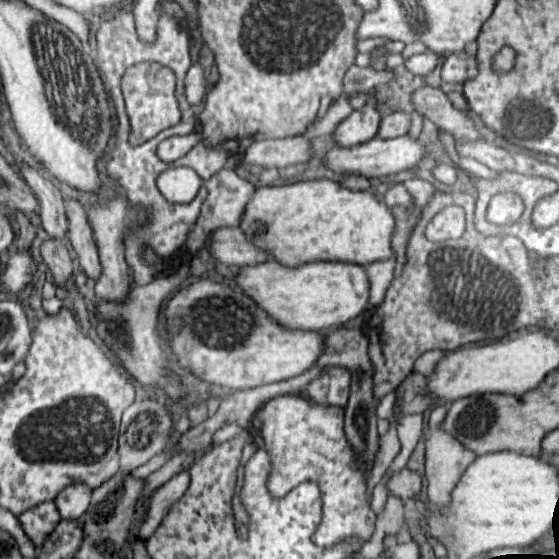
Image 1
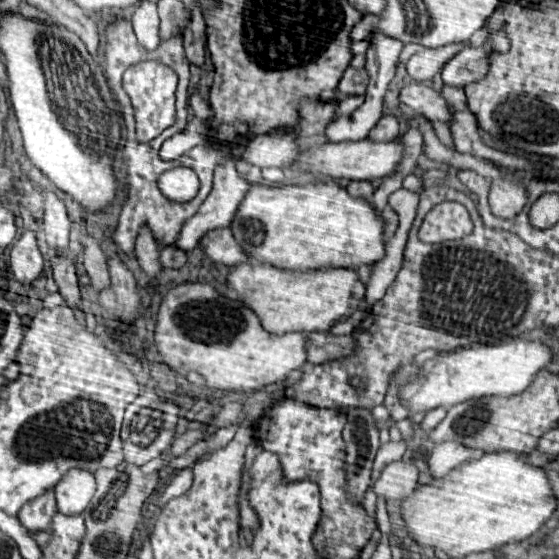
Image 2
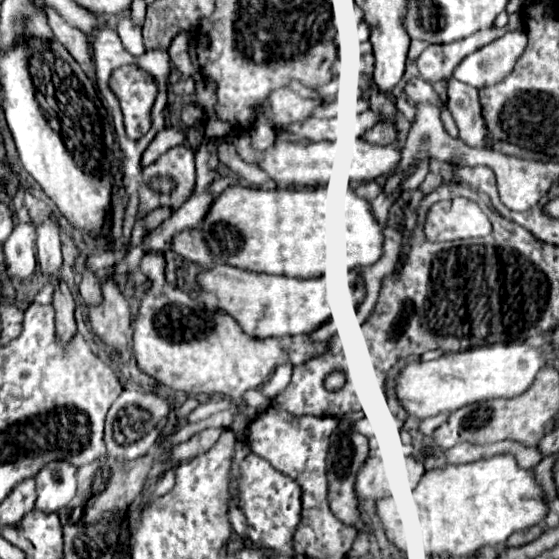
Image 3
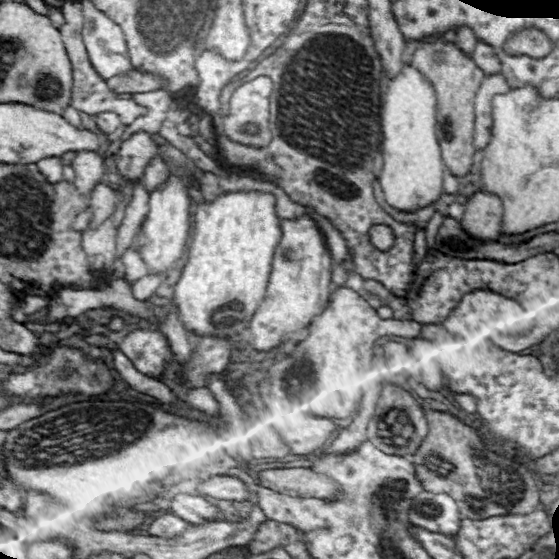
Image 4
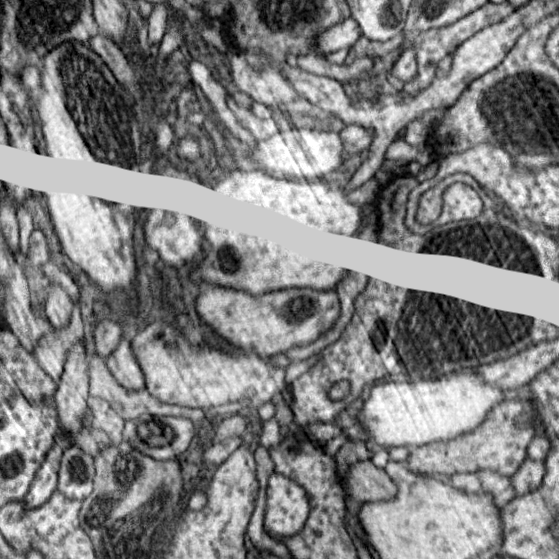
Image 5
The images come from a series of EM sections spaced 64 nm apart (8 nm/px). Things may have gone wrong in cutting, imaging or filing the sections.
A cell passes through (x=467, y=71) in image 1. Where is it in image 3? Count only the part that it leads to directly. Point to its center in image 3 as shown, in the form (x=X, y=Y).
(x=492, y=64)

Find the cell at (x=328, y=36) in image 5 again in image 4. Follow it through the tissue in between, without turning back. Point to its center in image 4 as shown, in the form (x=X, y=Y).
(x=52, y=167)

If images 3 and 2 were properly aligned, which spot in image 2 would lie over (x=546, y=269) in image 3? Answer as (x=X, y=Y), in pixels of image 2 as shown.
(x=531, y=271)

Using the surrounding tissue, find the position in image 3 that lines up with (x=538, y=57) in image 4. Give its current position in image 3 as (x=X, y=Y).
(x=555, y=493)

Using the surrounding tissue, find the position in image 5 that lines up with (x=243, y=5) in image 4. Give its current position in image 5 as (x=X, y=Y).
(x=550, y=173)

